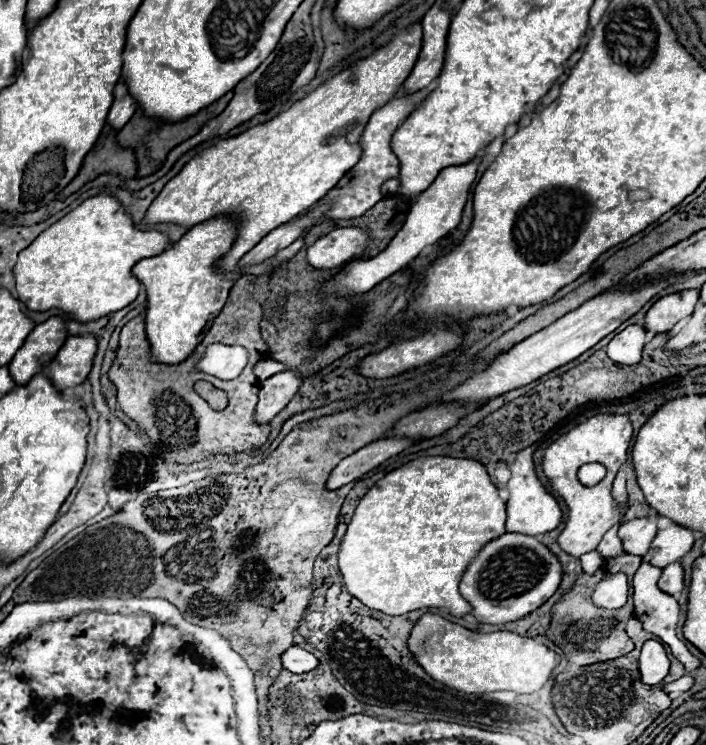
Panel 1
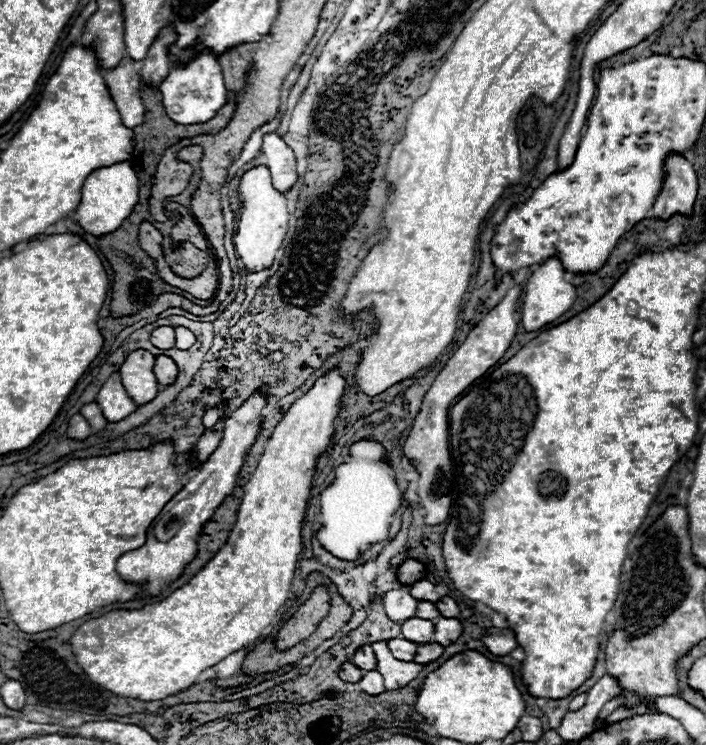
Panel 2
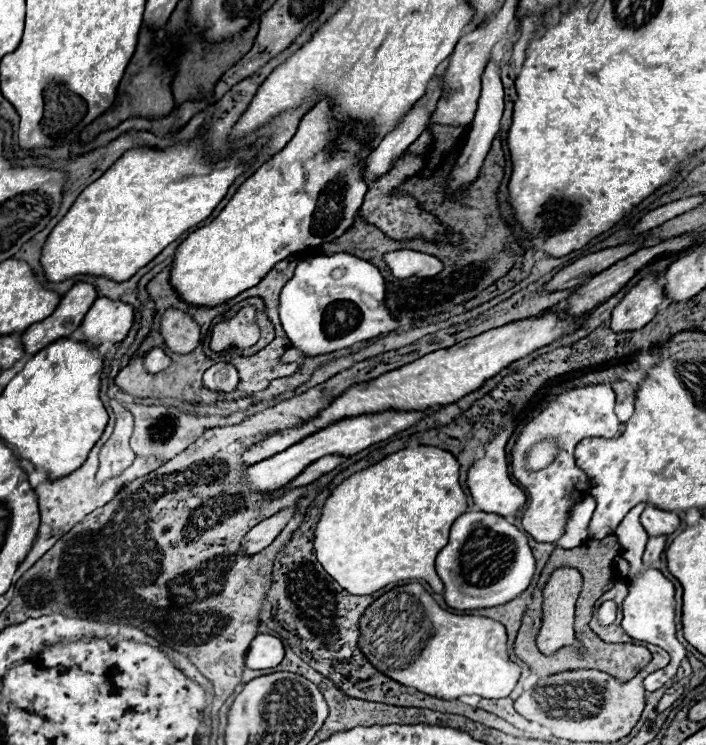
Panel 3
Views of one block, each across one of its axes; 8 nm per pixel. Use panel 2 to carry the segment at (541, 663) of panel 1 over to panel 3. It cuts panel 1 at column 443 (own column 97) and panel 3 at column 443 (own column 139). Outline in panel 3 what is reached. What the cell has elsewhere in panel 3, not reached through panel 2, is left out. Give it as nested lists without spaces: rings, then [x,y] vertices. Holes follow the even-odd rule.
[[[420,584],[396,586],[368,606],[360,618],[360,650],[370,664],[396,682],[444,700],[456,700],[466,694],[478,694],[488,700],[506,698],[516,688],[522,674],[522,666],[514,664],[508,656],[508,636],[500,622],[484,616],[458,616],[446,612]]]

